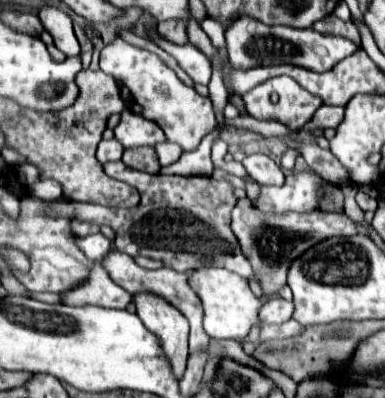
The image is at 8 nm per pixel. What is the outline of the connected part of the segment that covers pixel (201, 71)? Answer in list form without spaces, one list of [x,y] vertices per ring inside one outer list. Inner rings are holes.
[[[150,18],[150,22],[146,22],[146,32],[148,32],[150,40],[156,42],[160,48],[164,48],[168,54],[172,54],[172,56],[178,60],[180,68],[182,68],[194,82],[198,82],[198,84],[208,84],[208,82],[210,82],[210,74],[212,74],[212,70],[210,70],[210,60],[208,60],[198,48],[194,48],[194,44],[184,44],[184,46],[180,46],[180,44],[174,44],[174,42],[162,38],[162,36],[158,34],[158,30],[156,30],[156,24],[158,24],[158,22],[156,22],[154,18]]]

